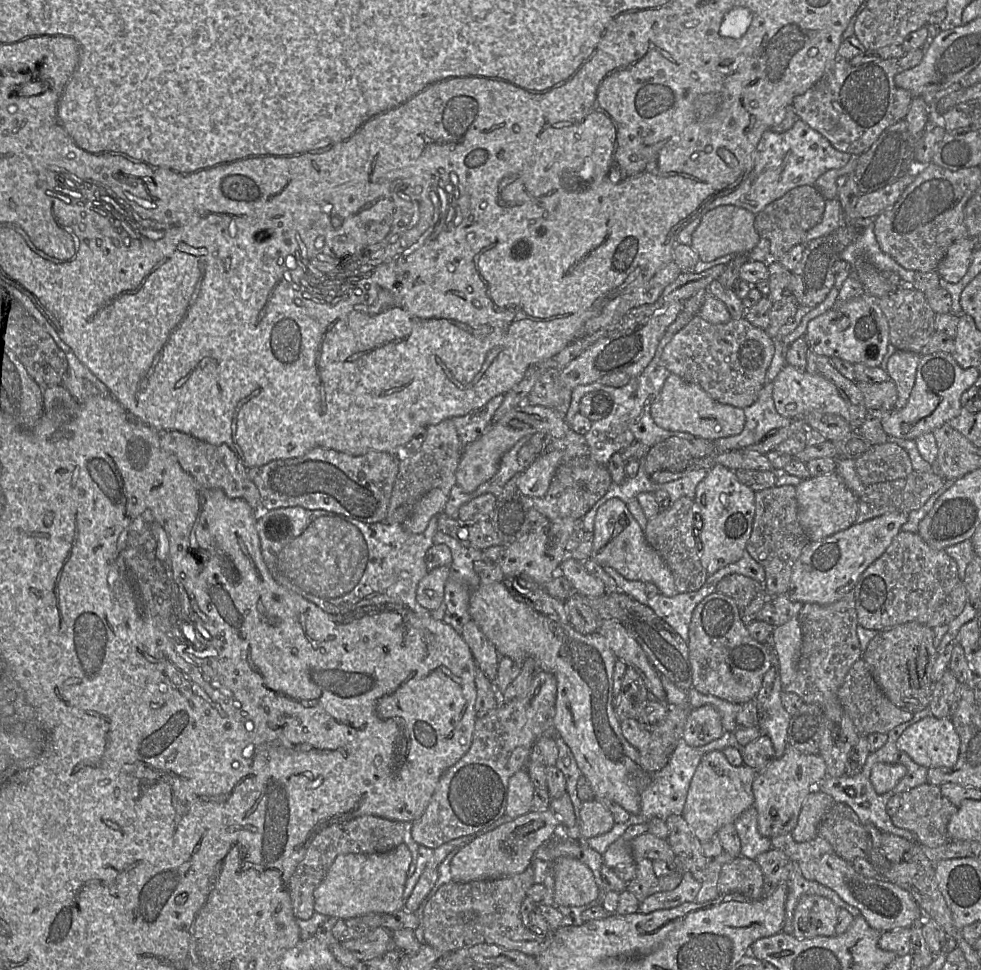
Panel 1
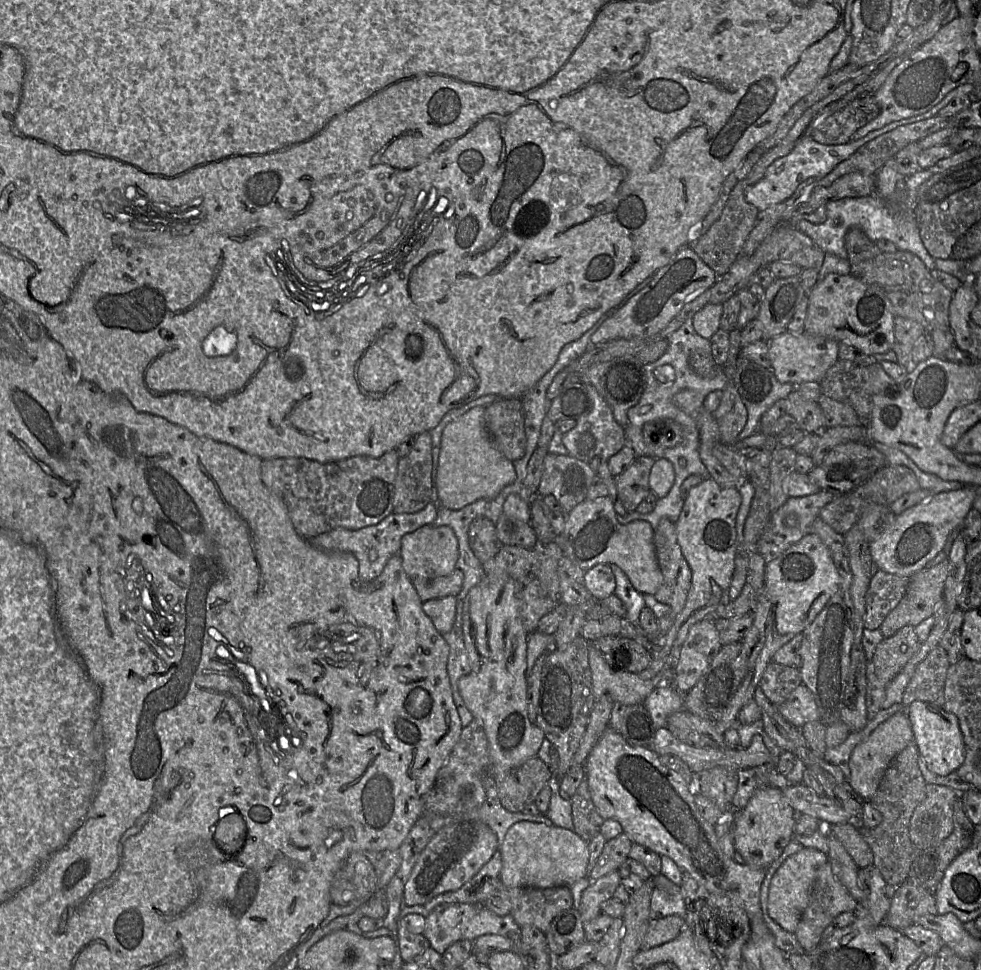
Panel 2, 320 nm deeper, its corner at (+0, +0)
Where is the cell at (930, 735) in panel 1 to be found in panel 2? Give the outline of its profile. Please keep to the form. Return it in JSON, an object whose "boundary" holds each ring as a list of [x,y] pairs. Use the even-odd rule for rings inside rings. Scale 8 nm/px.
{"boundary":[[[913,701],[905,708],[920,758],[927,769],[945,776],[958,769],[964,759],[964,744],[957,717],[941,706],[924,701]]]}

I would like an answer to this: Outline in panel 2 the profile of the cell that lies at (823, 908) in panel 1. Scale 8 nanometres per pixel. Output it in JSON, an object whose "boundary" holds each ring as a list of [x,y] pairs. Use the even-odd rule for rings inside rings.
{"boundary":[[[802,847],[788,856],[773,874],[768,890],[767,912],[782,929],[790,933],[796,931],[801,914],[808,904],[815,871],[825,863],[827,863],[827,857],[823,852]]]}

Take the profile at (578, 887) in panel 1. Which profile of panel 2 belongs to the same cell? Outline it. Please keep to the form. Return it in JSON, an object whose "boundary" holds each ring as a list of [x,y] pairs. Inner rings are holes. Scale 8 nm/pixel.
{"boundary":[[[528,821],[517,822],[508,829],[505,835],[504,841],[501,844],[499,844],[498,851],[502,858],[500,880],[507,888],[516,888],[516,887],[552,888],[556,886],[571,887],[574,883],[578,882],[584,877],[587,877],[587,867],[588,867],[588,860],[589,860],[588,841],[583,840],[573,830],[568,830],[562,827],[558,827],[558,826],[555,826],[554,824],[545,825],[541,823],[533,823]]]}

